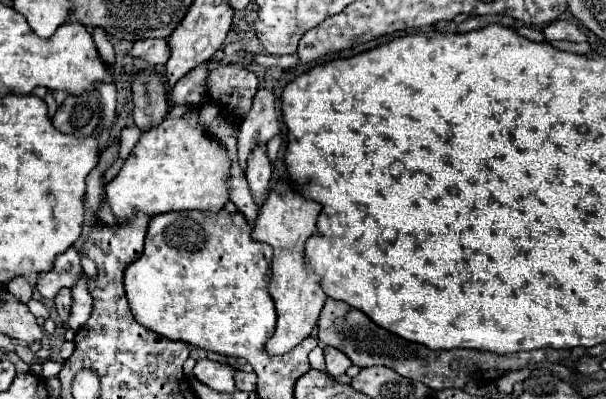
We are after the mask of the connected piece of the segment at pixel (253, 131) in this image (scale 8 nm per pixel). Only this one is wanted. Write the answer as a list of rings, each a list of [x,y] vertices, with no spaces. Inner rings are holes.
[[[260,90],[254,96],[252,110],[246,120],[240,124],[238,134],[238,164],[242,172],[246,172],[248,156],[256,146],[266,146],[280,132],[278,116],[276,116],[276,102],[272,90]]]

